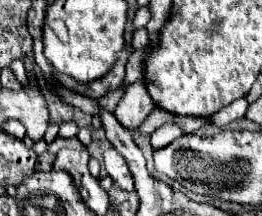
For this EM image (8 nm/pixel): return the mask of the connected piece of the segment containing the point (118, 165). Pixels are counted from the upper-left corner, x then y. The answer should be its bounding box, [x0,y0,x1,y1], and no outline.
[103,148,135,190]

